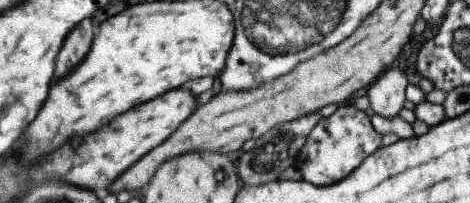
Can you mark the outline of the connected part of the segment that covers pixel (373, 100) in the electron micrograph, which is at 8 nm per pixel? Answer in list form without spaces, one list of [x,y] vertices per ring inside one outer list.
[[[395,66],[385,69],[366,91],[369,109],[384,118],[397,116],[405,103],[405,74]]]

